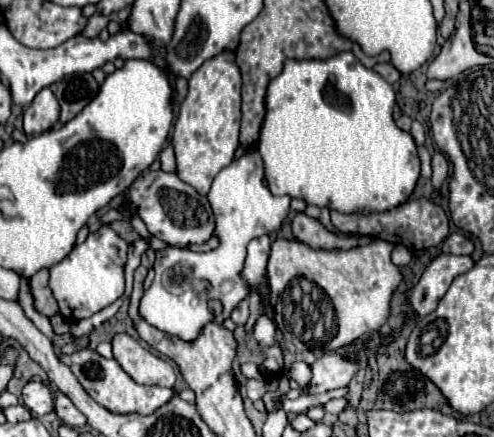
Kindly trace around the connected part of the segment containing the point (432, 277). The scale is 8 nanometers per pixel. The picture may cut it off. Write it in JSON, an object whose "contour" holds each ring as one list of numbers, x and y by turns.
{"contour":[[439,255,431,261,431,265,425,269,425,273,421,275,419,283,413,287,411,293,411,305,415,309,417,315,425,317,429,313,435,311,437,303,441,301,441,297,447,293,451,281,457,275,463,275,465,271,469,271,475,265,475,261,471,257,463,257,463,255]]}

